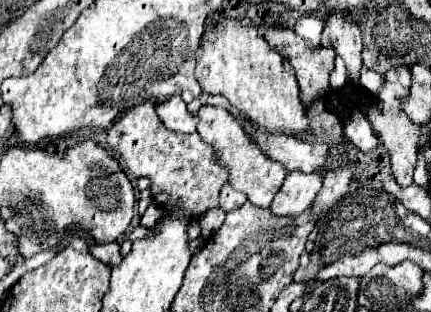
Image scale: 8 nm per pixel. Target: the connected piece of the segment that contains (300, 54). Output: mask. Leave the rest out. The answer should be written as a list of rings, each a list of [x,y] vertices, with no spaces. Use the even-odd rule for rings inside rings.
[[[271,25],[271,27],[265,27],[263,29],[263,39],[277,51],[283,55],[283,59],[293,67],[295,71],[295,77],[297,77],[297,83],[299,83],[299,89],[301,89],[301,101],[309,107],[313,105],[317,99],[321,99],[327,91],[329,91],[329,77],[335,69],[335,51],[333,49],[311,49],[305,45],[305,41],[293,31],[293,29],[285,29],[281,25]]]

